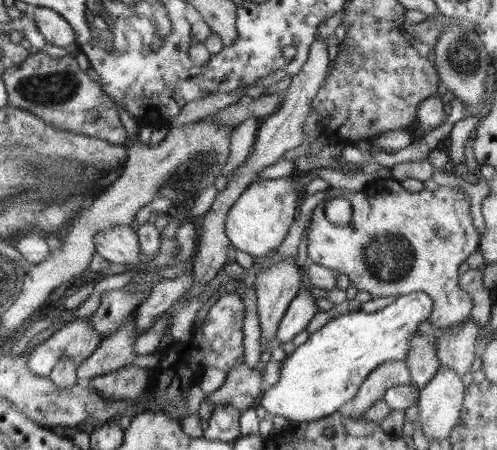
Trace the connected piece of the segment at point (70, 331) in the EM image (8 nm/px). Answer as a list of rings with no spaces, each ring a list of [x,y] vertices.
[[[88,317],[70,321],[30,352],[28,369],[34,375],[47,378],[62,358],[70,358],[80,366],[94,354],[101,342],[101,334],[93,329]]]

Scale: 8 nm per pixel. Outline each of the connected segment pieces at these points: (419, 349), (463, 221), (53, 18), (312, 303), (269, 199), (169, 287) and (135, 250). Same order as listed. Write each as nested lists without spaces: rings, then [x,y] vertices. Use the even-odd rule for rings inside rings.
[[[416,335],[409,342],[409,346],[410,352],[404,363],[410,371],[412,383],[420,390],[434,378],[434,374],[442,368],[442,364],[436,357],[435,345],[424,335]]]
[[[395,177],[374,178],[371,183],[358,191],[344,191],[329,188],[327,195],[313,210],[309,219],[307,250],[309,262],[325,266],[336,274],[346,274],[351,284],[359,291],[366,291],[374,297],[402,296],[413,292],[425,292],[433,302],[428,322],[436,328],[444,329],[463,323],[472,312],[472,297],[458,285],[458,267],[468,256],[479,248],[481,234],[473,225],[471,214],[471,197],[464,189],[440,186],[435,191],[411,193],[406,191]],[[331,198],[346,198],[352,209],[350,222],[346,226],[336,226],[326,220],[325,202]],[[435,230],[441,230],[443,236],[438,238]]]
[[[36,7],[34,12],[34,24],[52,46],[70,46],[76,40],[76,33],[70,24],[50,8]]]
[[[300,287],[280,320],[275,338],[278,338],[280,342],[292,341],[302,330],[306,330],[306,326],[318,314],[318,311],[316,299],[312,297],[310,289]]]
[[[294,177],[264,178],[251,182],[234,201],[225,220],[229,241],[235,249],[262,257],[278,248],[299,211]]]
[[[193,271],[178,279],[158,281],[151,288],[150,296],[136,310],[136,326],[140,333],[146,332],[155,320],[176,304],[193,283]]]
[[[114,225],[94,235],[96,252],[109,263],[136,264],[142,260],[138,235],[126,225]]]

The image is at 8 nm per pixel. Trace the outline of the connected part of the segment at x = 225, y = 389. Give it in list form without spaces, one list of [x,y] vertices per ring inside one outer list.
[[[244,363],[227,374],[226,382],[208,395],[208,402],[213,407],[230,406],[241,412],[256,407],[265,387],[260,371],[250,370]]]

